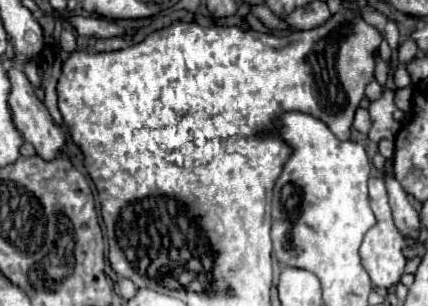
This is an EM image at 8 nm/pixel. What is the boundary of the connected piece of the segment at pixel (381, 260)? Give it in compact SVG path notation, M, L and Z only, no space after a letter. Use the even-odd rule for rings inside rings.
M370 178L368 180L368 194L370 194L370 206L372 212L376 216L376 224L366 232L362 246L360 246L360 258L362 258L362 266L366 268L372 286L380 286L380 288L390 288L392 284L396 284L400 280L400 276L404 274L404 266L406 266L406 258L402 254L404 246L412 246L412 240L406 240L400 236L400 232L396 230L394 222L392 222L392 212L388 206L388 194L386 194L386 186L382 178Z

